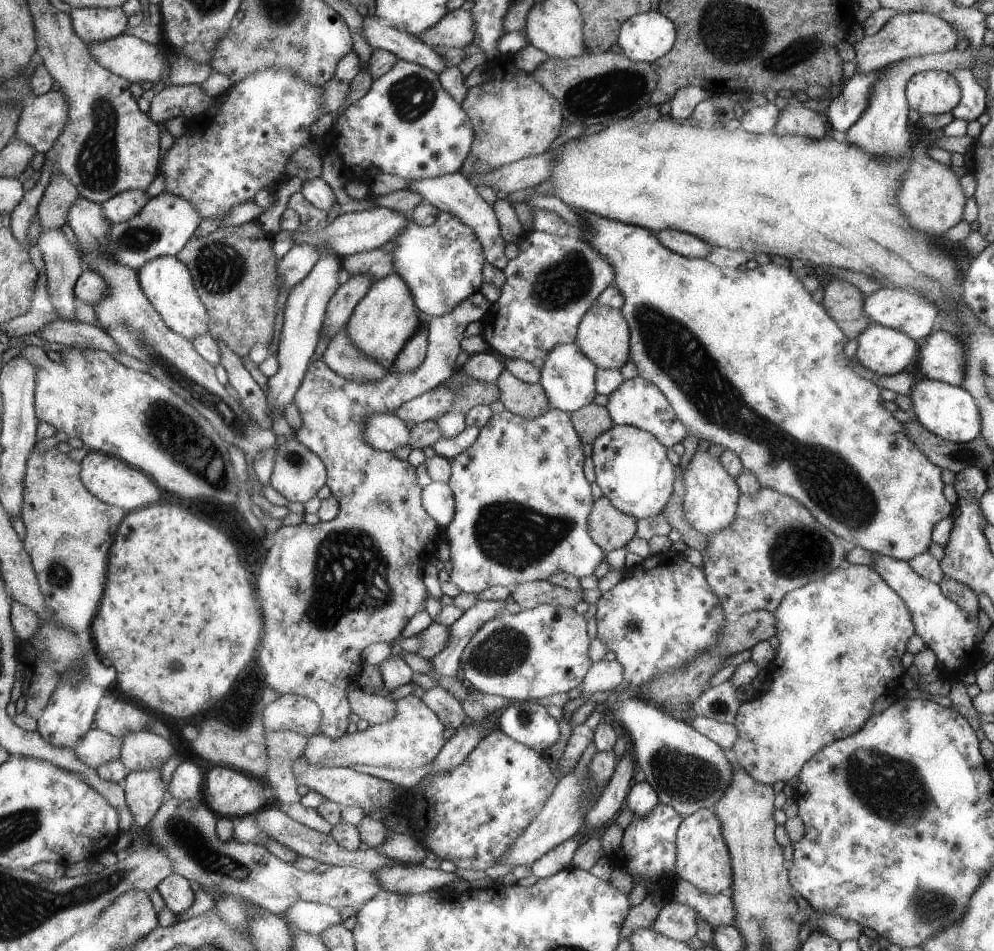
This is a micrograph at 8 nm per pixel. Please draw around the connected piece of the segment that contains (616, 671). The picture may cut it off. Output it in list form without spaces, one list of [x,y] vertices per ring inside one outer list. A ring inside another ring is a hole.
[[[612,657],[591,664],[583,678],[580,696],[589,696],[593,692],[609,690],[622,683],[621,664]]]

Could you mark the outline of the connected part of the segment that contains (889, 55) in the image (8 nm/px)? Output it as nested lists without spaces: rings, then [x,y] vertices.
[[[899,13],[891,16],[881,27],[877,34],[873,36],[863,36],[857,40],[852,47],[855,51],[855,57],[851,62],[857,62],[850,66],[850,73],[867,74],[875,68],[882,68],[903,58],[911,56],[925,56],[927,54],[939,54],[945,51],[953,50],[957,42],[958,34],[949,23],[941,18],[927,13]]]

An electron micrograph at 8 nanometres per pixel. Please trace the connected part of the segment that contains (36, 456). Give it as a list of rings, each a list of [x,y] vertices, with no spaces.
[[[53,448],[31,454],[25,470],[25,504],[21,517],[26,527],[25,547],[33,556],[49,620],[78,634],[91,631],[105,592],[109,552],[119,524],[128,516],[120,507],[102,502],[83,484],[81,463]]]

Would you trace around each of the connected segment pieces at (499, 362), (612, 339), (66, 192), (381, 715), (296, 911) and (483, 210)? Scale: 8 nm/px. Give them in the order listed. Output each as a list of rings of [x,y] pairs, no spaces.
[[[488,350],[469,356],[469,360],[463,365],[461,374],[465,378],[475,378],[482,382],[497,383],[503,370],[507,370],[505,358],[501,358],[495,352]]]
[[[605,304],[592,306],[586,311],[578,326],[576,347],[594,364],[594,368],[620,370],[629,361],[628,323],[620,308],[611,308]]]
[[[59,169],[57,175],[49,182],[38,210],[37,221],[41,231],[57,230],[65,226],[69,208],[77,198],[80,196],[75,184]]]
[[[358,689],[349,698],[351,710],[370,725],[388,722],[397,714],[396,702],[388,696],[367,694],[365,689]]]
[[[310,901],[295,902],[293,907],[281,916],[288,924],[293,924],[311,934],[322,934],[327,928],[341,924],[344,920],[341,909]]]
[[[460,171],[439,178],[429,178],[424,180],[409,180],[405,189],[413,190],[415,194],[421,194],[424,202],[435,206],[438,210],[449,212],[457,218],[461,218],[461,222],[469,224],[477,236],[481,238],[483,246],[485,246],[485,255],[487,263],[497,266],[499,269],[505,270],[507,267],[507,256],[505,256],[505,244],[499,218],[493,206],[481,196],[477,188],[471,184],[465,174]]]

